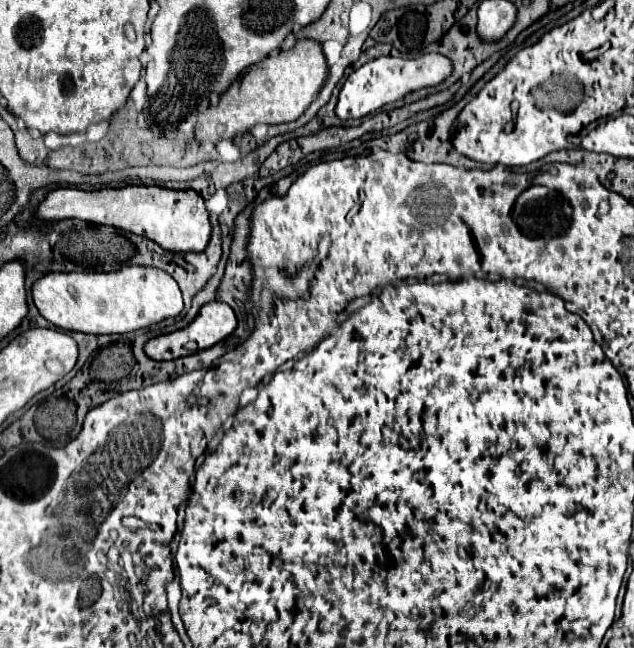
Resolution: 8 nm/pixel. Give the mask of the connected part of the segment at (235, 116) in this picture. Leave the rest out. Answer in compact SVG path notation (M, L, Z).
M297 40L291 50L281 50L253 64L243 76L235 78L227 92L221 94L217 106L209 106L197 114L195 136L199 142L219 142L221 138L235 138L255 124L281 124L297 120L313 102L323 86L327 62L321 44L315 40Z

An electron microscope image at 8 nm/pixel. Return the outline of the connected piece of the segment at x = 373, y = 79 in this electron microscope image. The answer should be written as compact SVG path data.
M424 53L413 59L391 55L379 56L349 74L349 78L345 80L345 84L339 92L339 102L337 102L335 112L341 120L363 118L363 116L375 112L377 108L403 98L411 90L441 84L449 74L451 74L451 60L443 54Z

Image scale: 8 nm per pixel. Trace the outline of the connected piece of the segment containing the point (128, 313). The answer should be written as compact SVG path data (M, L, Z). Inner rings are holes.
M124 266L111 272L49 272L33 284L31 294L47 322L83 334L125 334L173 318L183 310L177 282L165 270L151 266Z

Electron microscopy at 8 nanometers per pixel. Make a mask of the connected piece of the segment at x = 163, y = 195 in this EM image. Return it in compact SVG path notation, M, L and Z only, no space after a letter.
M127 186L127 188L101 188L93 192L57 188L49 192L35 208L37 220L65 220L79 218L93 224L115 226L157 242L169 252L201 252L205 250L211 234L209 212L201 194L195 190L169 190L161 186Z

